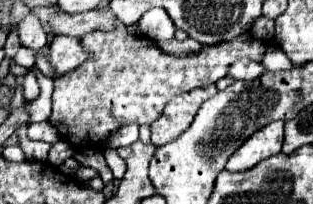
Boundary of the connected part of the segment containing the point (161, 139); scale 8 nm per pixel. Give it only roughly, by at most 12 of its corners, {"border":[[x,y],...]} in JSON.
{"border":[[215,85],[173,97],[151,125],[153,145],[177,139]]}

